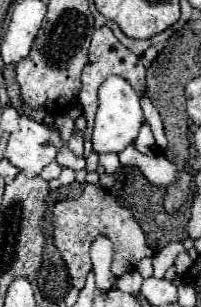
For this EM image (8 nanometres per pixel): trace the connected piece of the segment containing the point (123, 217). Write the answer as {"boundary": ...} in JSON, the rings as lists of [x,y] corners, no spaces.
{"boundary":[[[87,184],[83,194],[75,200],[61,200],[55,204],[55,222],[53,222],[55,230],[53,230],[53,240],[55,240],[55,246],[61,254],[61,258],[65,260],[67,264],[67,270],[69,270],[69,276],[71,276],[71,284],[73,288],[81,290],[85,286],[85,278],[87,274],[93,270],[93,264],[89,260],[89,246],[93,244],[93,240],[97,236],[107,236],[111,242],[113,242],[113,250],[115,250],[115,256],[113,256],[113,262],[121,262],[127,270],[129,270],[129,264],[131,264],[131,270],[137,268],[137,264],[149,254],[153,256],[151,248],[147,246],[147,240],[145,240],[145,234],[143,230],[139,228],[139,224],[135,222],[133,214],[125,208],[121,208],[115,198],[103,190],[101,186],[93,186],[93,184]]]}

